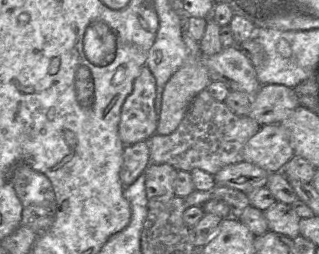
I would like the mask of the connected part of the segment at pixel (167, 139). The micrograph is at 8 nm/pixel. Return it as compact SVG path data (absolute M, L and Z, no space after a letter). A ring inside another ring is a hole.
M205 89L193 99L174 132L169 135L154 134L146 140L150 163L170 164L177 171L201 169L215 175L227 165L244 161L244 145L260 127L249 115L234 114L225 102L215 100Z

